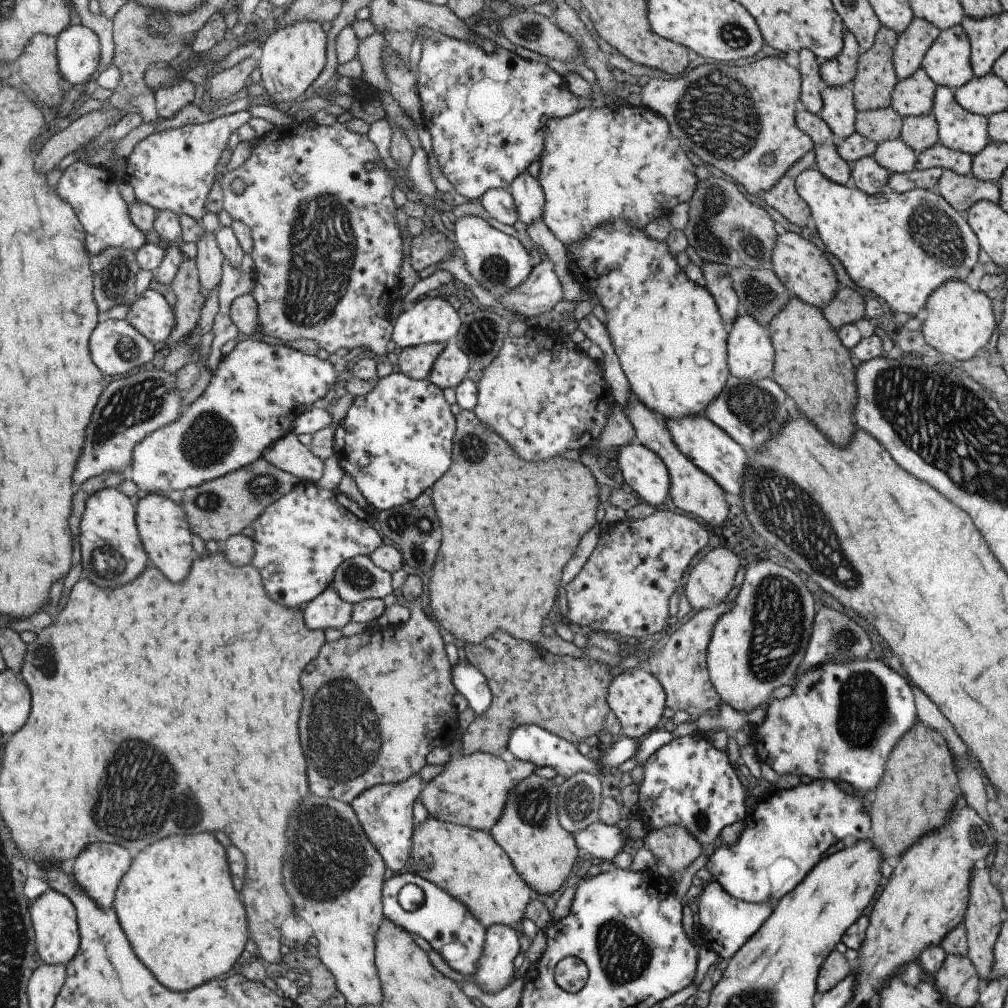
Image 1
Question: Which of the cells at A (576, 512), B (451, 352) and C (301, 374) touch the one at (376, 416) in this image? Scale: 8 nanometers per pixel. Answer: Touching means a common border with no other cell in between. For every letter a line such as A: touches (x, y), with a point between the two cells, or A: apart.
A: touches (450, 452)
B: touches (433, 384)
C: apart

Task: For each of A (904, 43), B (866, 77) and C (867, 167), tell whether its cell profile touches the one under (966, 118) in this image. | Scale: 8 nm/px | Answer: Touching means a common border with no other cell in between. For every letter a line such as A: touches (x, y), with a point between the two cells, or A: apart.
A: apart
B: apart
C: apart

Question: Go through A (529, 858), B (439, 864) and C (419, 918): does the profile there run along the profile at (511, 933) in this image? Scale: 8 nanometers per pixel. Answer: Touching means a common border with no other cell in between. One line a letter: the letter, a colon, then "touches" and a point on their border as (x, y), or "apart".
A: apart
B: touches (502, 924)
C: touches (481, 951)

